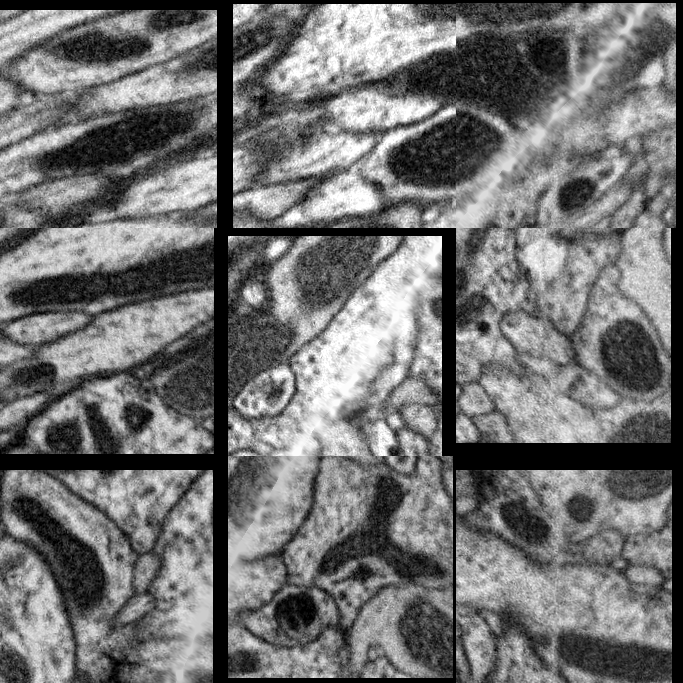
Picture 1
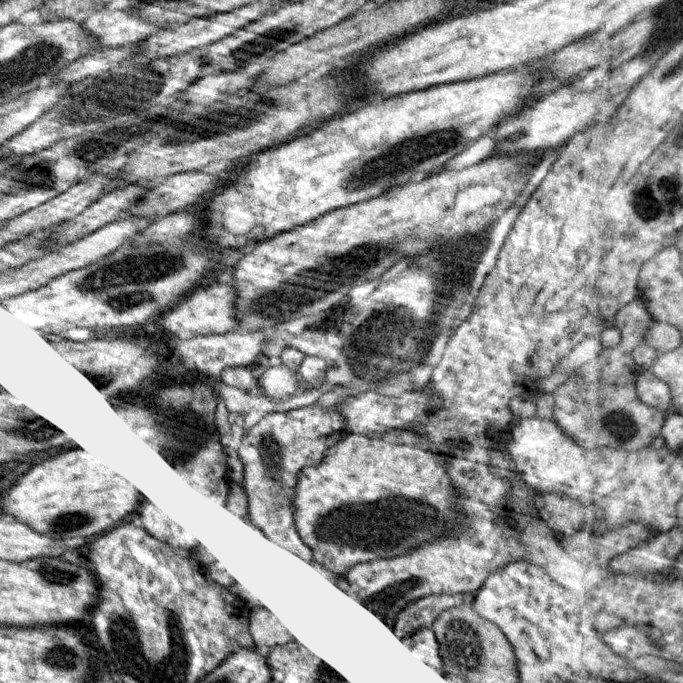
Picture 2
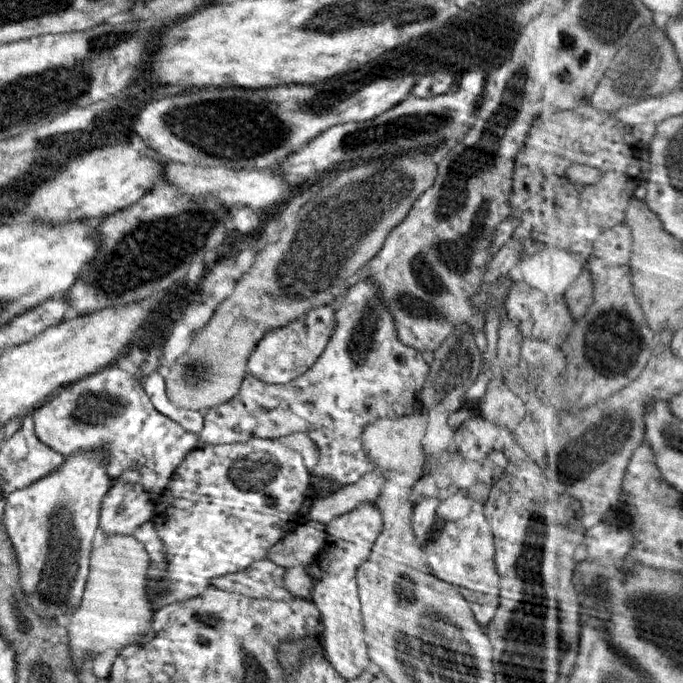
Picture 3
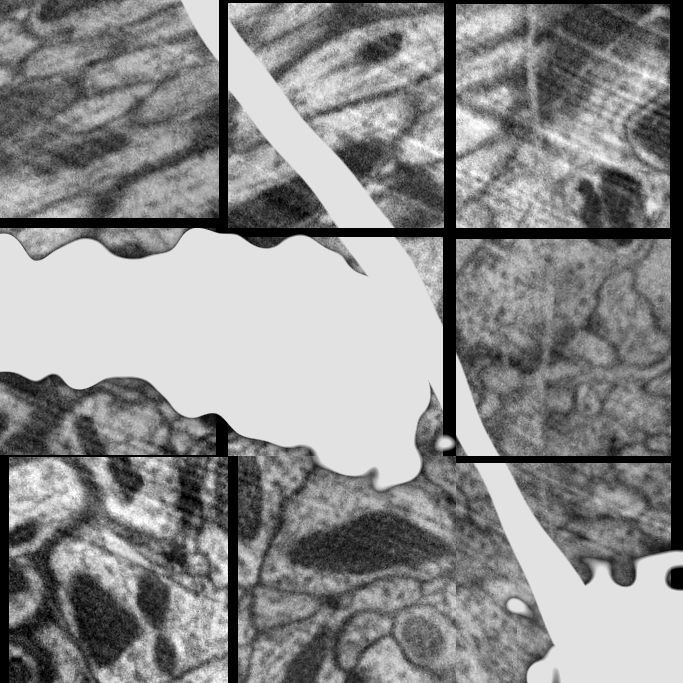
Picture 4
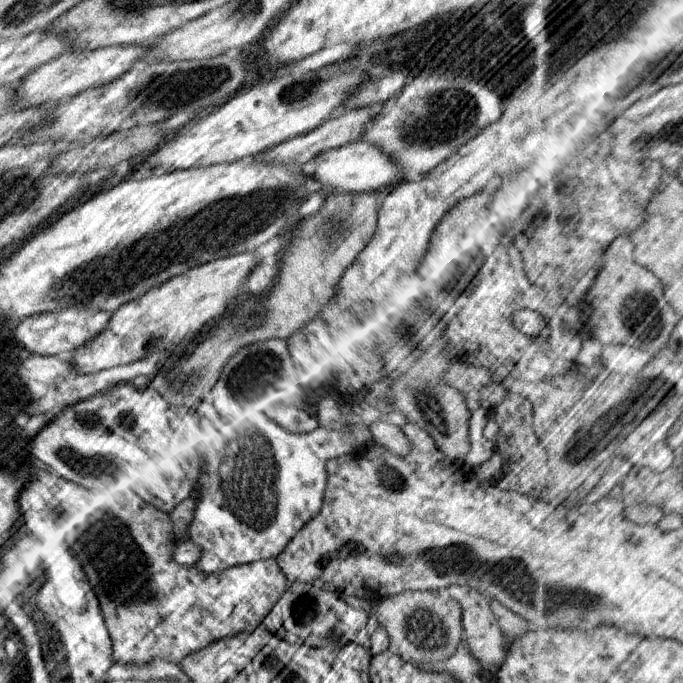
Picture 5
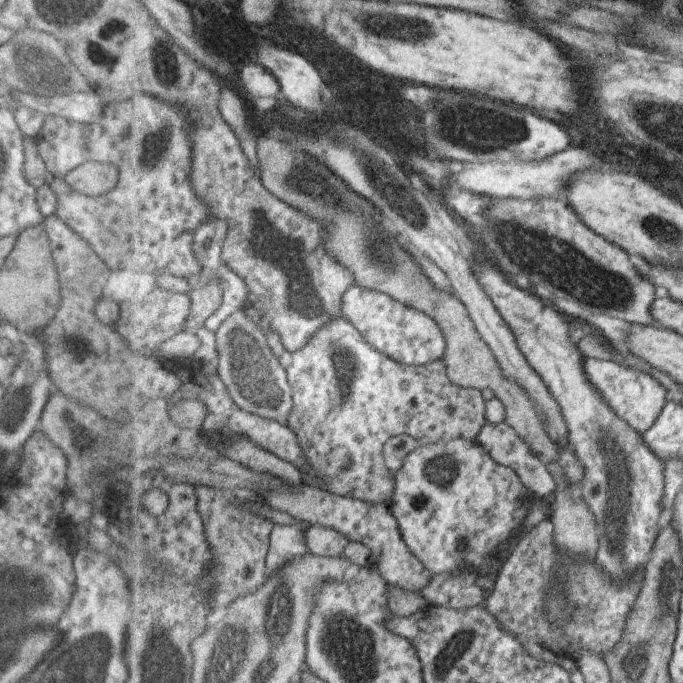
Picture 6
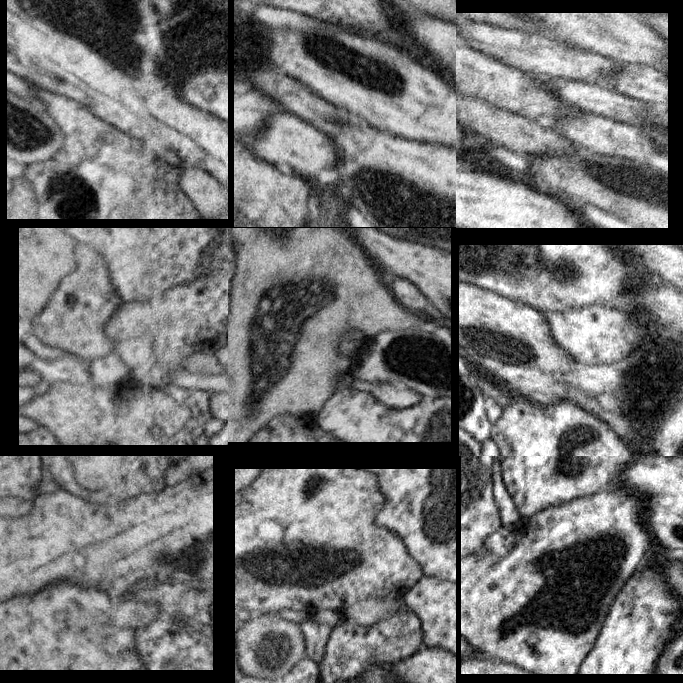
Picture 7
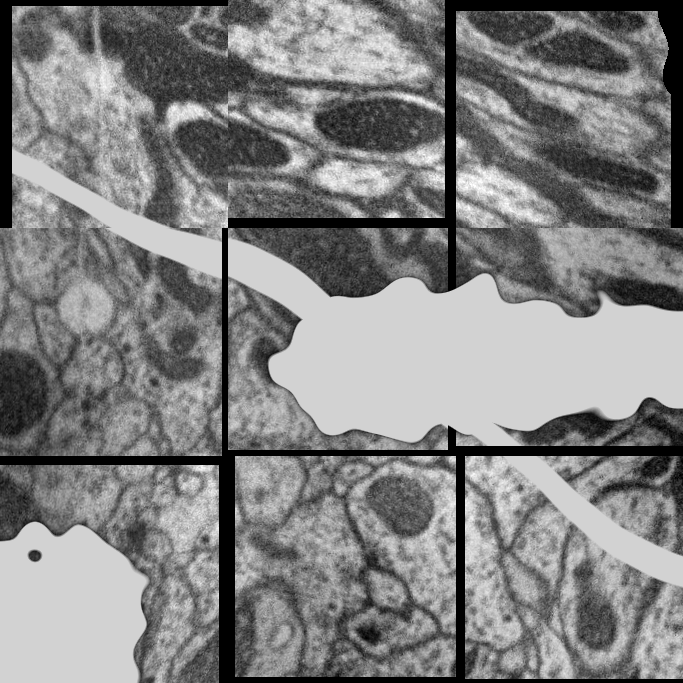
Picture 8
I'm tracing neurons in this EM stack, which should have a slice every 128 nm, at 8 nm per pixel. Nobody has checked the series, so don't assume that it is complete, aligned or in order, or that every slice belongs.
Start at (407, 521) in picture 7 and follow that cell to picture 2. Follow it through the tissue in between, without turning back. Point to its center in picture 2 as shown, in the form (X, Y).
(282, 443)

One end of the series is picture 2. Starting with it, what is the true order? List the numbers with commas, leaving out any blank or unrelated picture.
2, 4, 7, 5, 1, 8, 3, 6

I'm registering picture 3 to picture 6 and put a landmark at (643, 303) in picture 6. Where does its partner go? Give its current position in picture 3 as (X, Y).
(54, 304)

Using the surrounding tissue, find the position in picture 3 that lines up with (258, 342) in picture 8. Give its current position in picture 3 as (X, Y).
(372, 294)

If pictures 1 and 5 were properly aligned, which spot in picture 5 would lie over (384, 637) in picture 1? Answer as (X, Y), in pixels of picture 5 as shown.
(385, 633)

